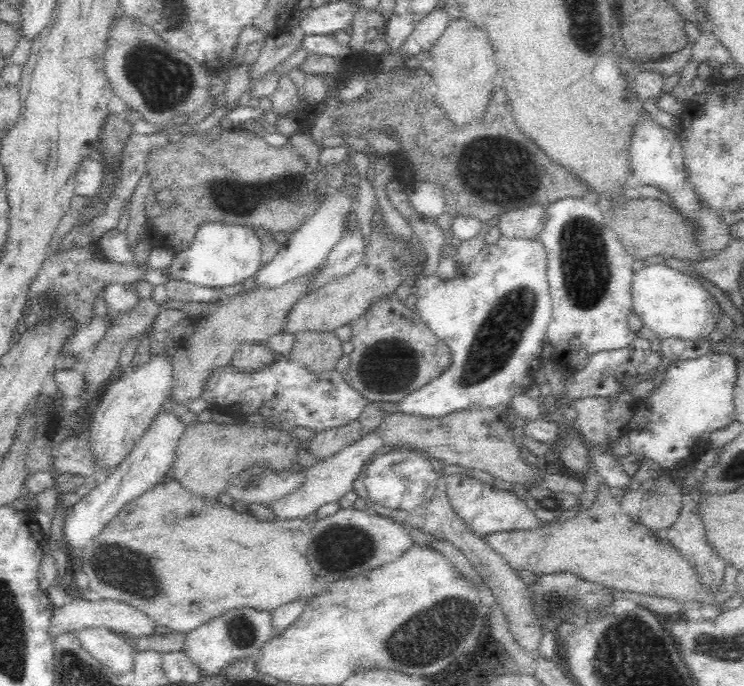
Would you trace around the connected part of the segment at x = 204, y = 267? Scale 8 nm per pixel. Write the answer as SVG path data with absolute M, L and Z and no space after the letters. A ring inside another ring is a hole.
M212 222L204 224L188 250L179 251L164 272L169 278L180 278L202 286L230 286L256 276L261 270L261 238L252 226Z

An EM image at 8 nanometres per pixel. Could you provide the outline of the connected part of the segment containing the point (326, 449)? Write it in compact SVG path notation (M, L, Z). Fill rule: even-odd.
M352 421L337 429L315 433L308 450L319 461L354 444L360 437L360 425L358 425L358 421Z

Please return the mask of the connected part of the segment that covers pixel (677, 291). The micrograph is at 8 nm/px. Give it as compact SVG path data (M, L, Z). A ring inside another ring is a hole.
M664 264L644 265L630 280L630 308L658 337L699 338L710 335L718 322L718 301L687 272Z

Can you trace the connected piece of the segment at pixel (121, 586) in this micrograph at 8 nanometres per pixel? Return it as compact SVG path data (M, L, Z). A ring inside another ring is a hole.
M171 479L168 482L156 484L150 490L146 490L136 498L126 502L122 510L106 525L106 528L100 534L96 534L92 540L86 542L77 559L80 559L84 564L83 570L89 578L89 587L94 592L98 592L102 599L130 603L132 606L144 610L158 625L167 626L172 631L186 632L186 630L194 630L196 626L211 621L213 618L228 612L228 610L234 610L234 608L250 606L250 608L260 610L260 612L272 613L273 610L284 606L284 604L292 604L292 602L298 602L298 600L310 600L316 594L324 592L324 586L316 584L316 578L319 577L314 576L307 557L309 535L313 524L318 519L317 512L312 512L306 516L296 516L296 518L286 518L284 515L275 514L272 520L260 520L245 508L223 505L216 497L198 494L179 481Z

